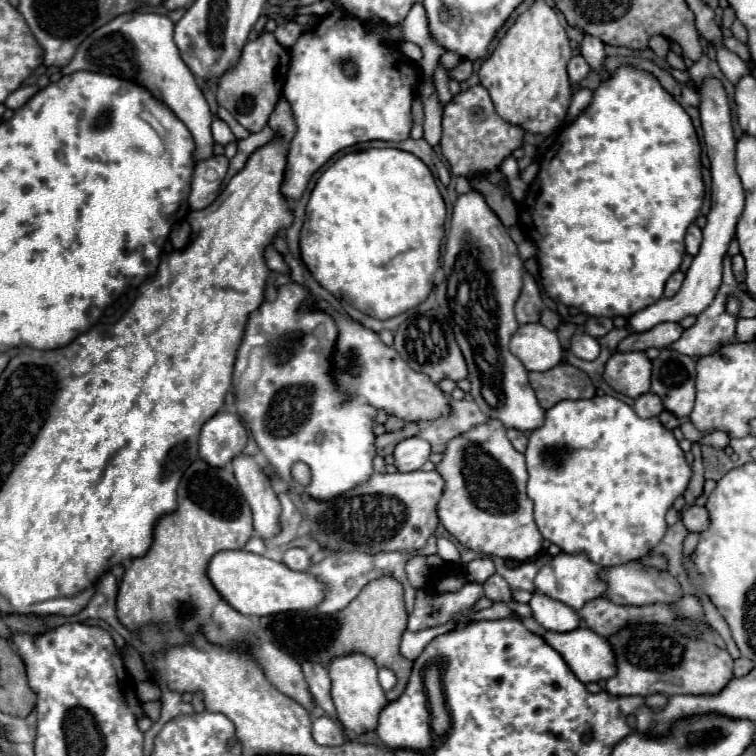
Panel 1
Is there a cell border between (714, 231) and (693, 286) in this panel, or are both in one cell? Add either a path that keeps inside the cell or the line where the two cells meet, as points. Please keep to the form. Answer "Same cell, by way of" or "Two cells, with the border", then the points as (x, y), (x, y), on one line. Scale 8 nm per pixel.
Same cell, by way of (701, 269), (693, 282)

